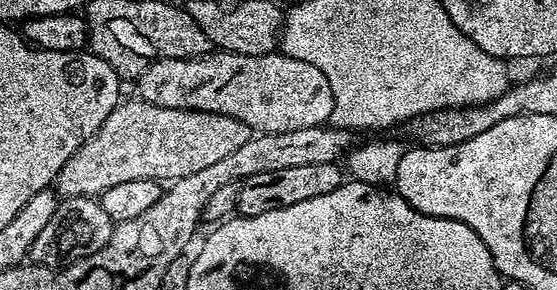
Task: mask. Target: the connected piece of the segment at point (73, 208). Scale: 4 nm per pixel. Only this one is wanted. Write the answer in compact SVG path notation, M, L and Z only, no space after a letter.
M68 197L59 200L56 215L48 219L40 235L36 235L36 243L32 243L29 260L36 265L47 265L56 269L71 265L74 261L84 259L112 239L112 231L116 222L104 211L101 200L92 197Z

